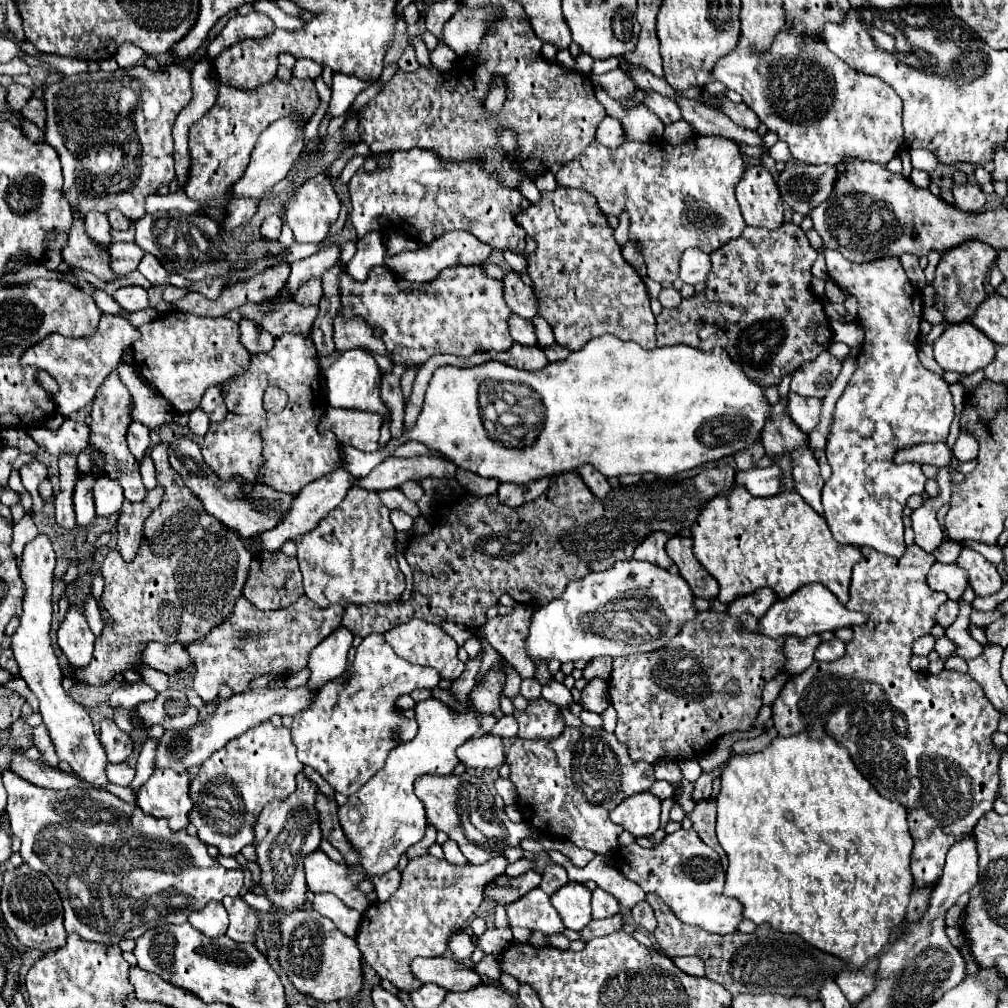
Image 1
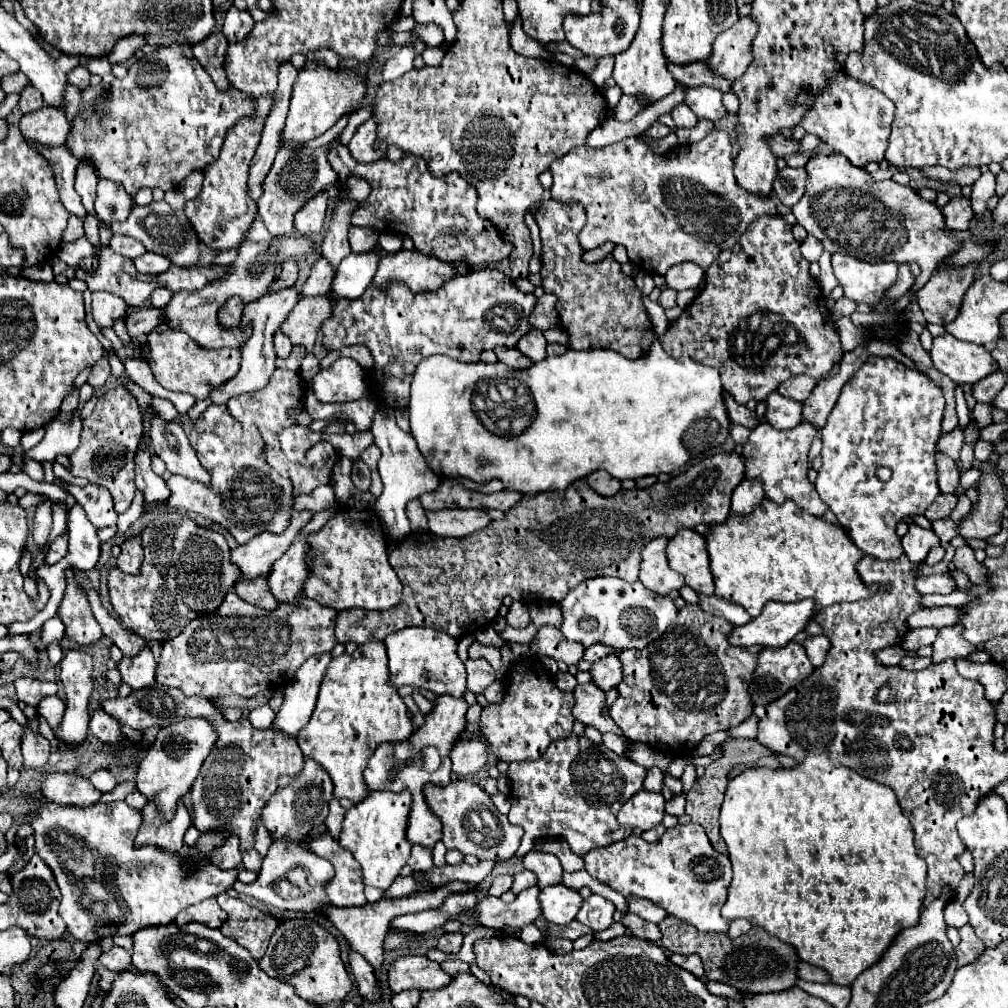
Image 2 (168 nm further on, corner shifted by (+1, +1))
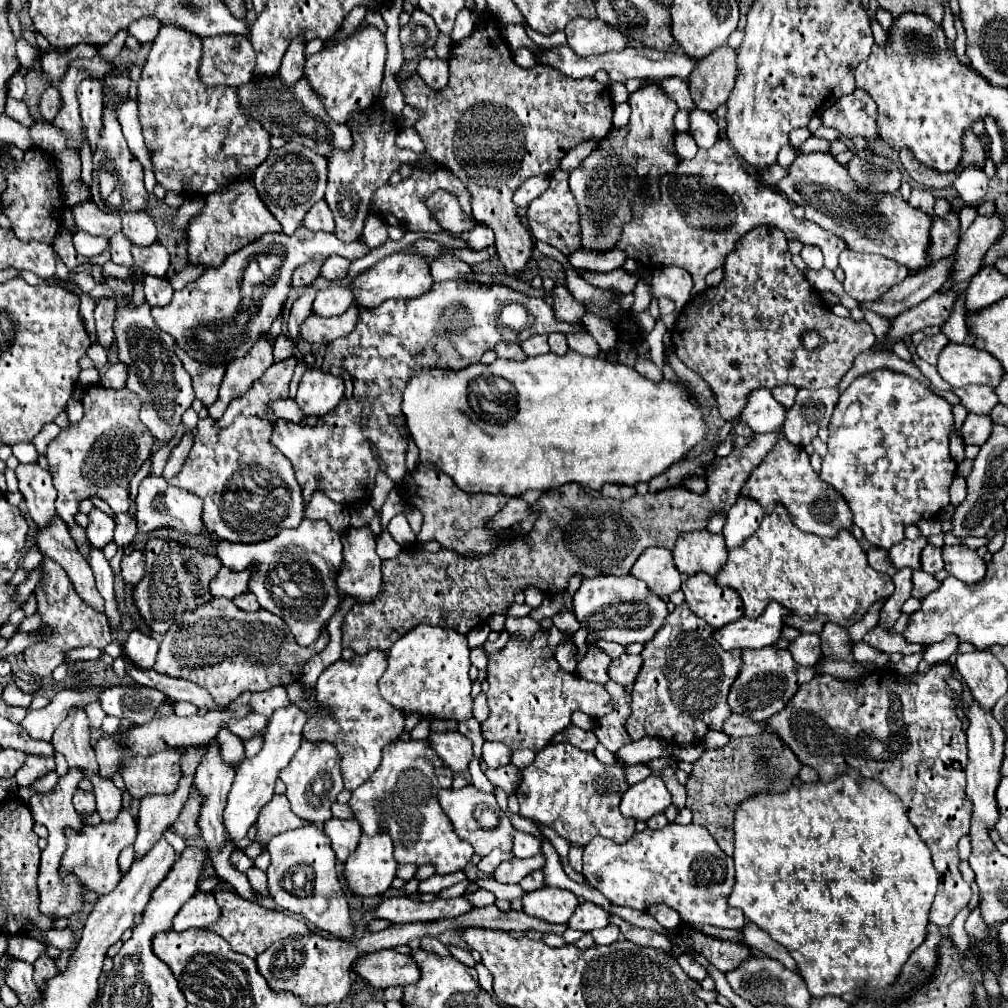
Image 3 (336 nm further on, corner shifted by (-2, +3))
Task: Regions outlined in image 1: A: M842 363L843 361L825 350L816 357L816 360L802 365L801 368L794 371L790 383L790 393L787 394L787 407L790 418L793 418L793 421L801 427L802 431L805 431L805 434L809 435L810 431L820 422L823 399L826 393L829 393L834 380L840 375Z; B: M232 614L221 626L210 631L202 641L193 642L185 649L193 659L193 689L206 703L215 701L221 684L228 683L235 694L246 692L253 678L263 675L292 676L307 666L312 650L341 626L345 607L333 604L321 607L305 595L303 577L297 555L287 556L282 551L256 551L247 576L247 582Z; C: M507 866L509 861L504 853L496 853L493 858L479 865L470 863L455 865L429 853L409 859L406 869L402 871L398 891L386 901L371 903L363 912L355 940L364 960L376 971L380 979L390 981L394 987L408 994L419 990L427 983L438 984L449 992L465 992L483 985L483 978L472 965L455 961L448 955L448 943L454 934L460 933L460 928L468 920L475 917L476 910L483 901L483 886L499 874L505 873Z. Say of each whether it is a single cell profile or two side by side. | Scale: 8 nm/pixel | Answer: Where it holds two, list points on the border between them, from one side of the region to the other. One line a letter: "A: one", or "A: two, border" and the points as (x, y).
A: two, border (790, 391), (806, 396), (822, 399)
B: two, border (243, 594), (257, 607), (262, 609), (285, 607), (304, 595)
C: two, border (448, 955), (417, 956), (410, 963), (410, 969), (423, 983)

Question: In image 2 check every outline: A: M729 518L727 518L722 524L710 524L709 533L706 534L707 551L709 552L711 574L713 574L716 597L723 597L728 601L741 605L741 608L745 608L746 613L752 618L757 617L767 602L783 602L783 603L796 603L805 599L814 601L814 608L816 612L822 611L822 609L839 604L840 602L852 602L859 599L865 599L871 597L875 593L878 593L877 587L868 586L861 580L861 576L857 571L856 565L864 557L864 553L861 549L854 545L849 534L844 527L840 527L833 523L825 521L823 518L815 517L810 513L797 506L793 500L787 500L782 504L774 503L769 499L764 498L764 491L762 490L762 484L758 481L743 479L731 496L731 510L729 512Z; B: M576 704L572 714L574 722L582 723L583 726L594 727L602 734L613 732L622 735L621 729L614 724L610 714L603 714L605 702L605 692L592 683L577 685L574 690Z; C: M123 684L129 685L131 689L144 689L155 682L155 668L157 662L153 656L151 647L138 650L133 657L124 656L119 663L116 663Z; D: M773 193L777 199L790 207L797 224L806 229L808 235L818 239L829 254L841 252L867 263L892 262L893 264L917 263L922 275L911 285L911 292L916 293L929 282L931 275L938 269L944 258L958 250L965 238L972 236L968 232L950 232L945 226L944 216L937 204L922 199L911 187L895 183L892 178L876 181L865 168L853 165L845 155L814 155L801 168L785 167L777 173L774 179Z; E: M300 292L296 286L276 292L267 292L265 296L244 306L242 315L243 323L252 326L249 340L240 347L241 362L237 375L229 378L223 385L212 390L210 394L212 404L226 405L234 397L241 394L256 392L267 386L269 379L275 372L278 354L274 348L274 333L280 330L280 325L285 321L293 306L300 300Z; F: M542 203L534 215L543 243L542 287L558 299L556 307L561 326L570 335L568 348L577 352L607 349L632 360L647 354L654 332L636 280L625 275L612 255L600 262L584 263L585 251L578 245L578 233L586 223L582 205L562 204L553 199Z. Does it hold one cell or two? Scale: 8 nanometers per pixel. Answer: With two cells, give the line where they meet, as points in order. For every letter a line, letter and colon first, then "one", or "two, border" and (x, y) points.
A: two, border (763, 497), (760, 503), (748, 515), (730, 516)
B: one
C: one
D: two, border (804, 166), (804, 192), (792, 208)
E: one
F: one

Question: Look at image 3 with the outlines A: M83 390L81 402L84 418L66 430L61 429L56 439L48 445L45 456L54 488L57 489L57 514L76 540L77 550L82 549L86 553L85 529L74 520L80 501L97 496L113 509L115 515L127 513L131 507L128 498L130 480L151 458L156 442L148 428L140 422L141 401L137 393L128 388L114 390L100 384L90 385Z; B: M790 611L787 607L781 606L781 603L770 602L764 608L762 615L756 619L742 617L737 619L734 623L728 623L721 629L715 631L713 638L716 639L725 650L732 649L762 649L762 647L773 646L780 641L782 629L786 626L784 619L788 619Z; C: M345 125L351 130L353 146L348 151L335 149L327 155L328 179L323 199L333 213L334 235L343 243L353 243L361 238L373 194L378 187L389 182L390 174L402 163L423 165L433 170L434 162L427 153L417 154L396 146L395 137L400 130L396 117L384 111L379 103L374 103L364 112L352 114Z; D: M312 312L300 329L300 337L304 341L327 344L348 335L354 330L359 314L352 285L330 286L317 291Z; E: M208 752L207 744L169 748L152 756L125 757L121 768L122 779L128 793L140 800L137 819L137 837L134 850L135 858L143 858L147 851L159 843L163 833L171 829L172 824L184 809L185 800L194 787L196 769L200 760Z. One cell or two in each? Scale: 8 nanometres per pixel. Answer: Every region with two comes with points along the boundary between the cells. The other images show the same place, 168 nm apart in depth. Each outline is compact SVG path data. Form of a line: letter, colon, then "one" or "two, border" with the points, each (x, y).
A: one
B: one
C: one
D: two, border (354, 306), (333, 316), (313, 314)
E: two, border (177, 748), (180, 755), (180, 775), (175, 788), (170, 793), (146, 794), (140, 800)

